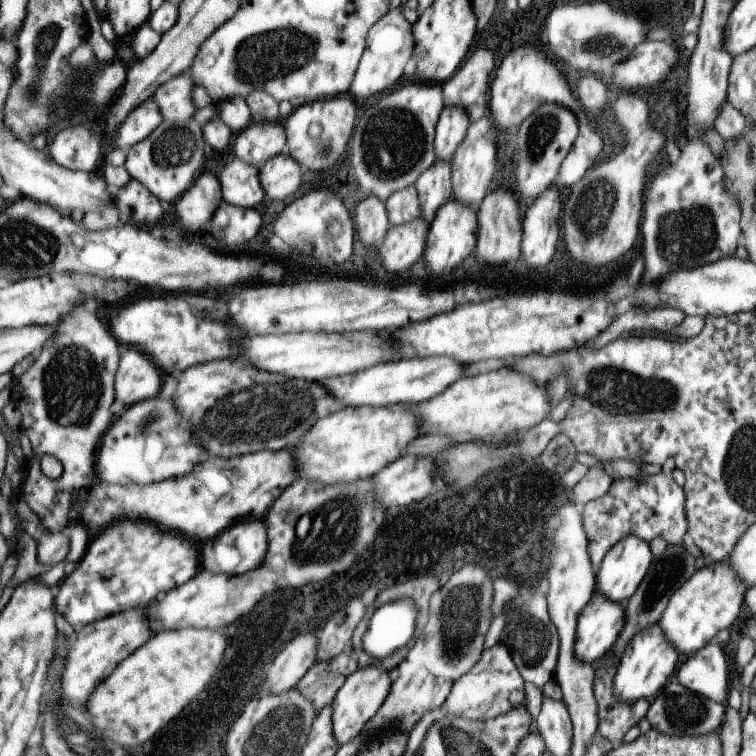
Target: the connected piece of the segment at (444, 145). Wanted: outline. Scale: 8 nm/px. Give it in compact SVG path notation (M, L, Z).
M461 106L442 108L439 120L434 128L433 154L434 160L450 160L463 142L466 128L470 122Z

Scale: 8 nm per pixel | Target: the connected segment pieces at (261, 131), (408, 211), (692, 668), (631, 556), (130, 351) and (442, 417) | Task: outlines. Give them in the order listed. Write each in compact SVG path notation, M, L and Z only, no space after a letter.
M281 121L263 124L250 124L239 131L233 140L233 154L235 159L253 164L259 168L269 158L274 158L285 149L285 134Z
M413 185L393 192L383 204L389 226L405 224L405 222L419 217L419 204L417 202L419 200L417 200Z
M712 641L693 656L681 659L673 676L691 692L726 706L730 688L722 644Z
M633 533L625 536L616 544L613 544L599 562L597 571L594 572L593 594L601 594L601 598L607 598L613 604L617 602L617 604L621 604L621 608L624 608L627 600L637 590L639 582L645 576L652 558L651 552L649 552L649 544L645 540L641 540L637 534Z
M125 348L119 356L114 375L113 405L110 407L114 415L122 413L135 402L156 397L163 384L158 368L146 355L135 348Z
M502 367L500 370L493 370L493 372L487 372L487 374L462 377L459 380L455 380L441 394L411 405L411 414L417 420L417 426L419 426L417 432L419 432L420 436L439 434L450 439L453 438L454 441L465 441L469 437L489 439L513 432L530 432L534 430L535 425L549 416L550 408L549 404L547 404L549 398L545 394L546 390L546 386L537 386L525 374L519 374L515 370L507 372Z

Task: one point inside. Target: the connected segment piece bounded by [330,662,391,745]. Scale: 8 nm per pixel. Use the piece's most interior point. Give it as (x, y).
(357, 699)

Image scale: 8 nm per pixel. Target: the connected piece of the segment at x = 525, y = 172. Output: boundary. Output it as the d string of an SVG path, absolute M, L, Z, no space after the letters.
M545 103L533 110L517 128L517 149L515 151L515 164L511 190L517 198L517 194L527 200L529 206L543 190L547 190L557 177L561 162L568 158L573 150L578 134L578 124L575 116L557 103Z

